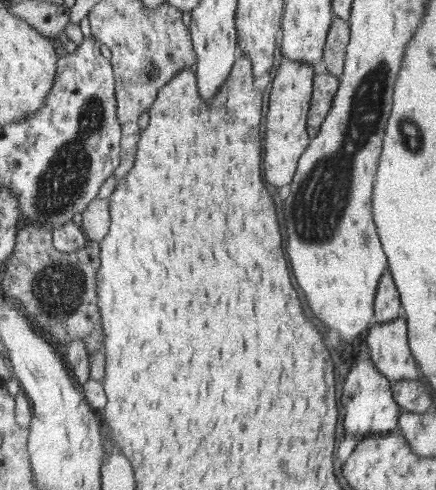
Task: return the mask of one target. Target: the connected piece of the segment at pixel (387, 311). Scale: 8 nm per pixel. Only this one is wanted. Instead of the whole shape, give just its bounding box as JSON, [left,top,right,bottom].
[375,268,402,323]

